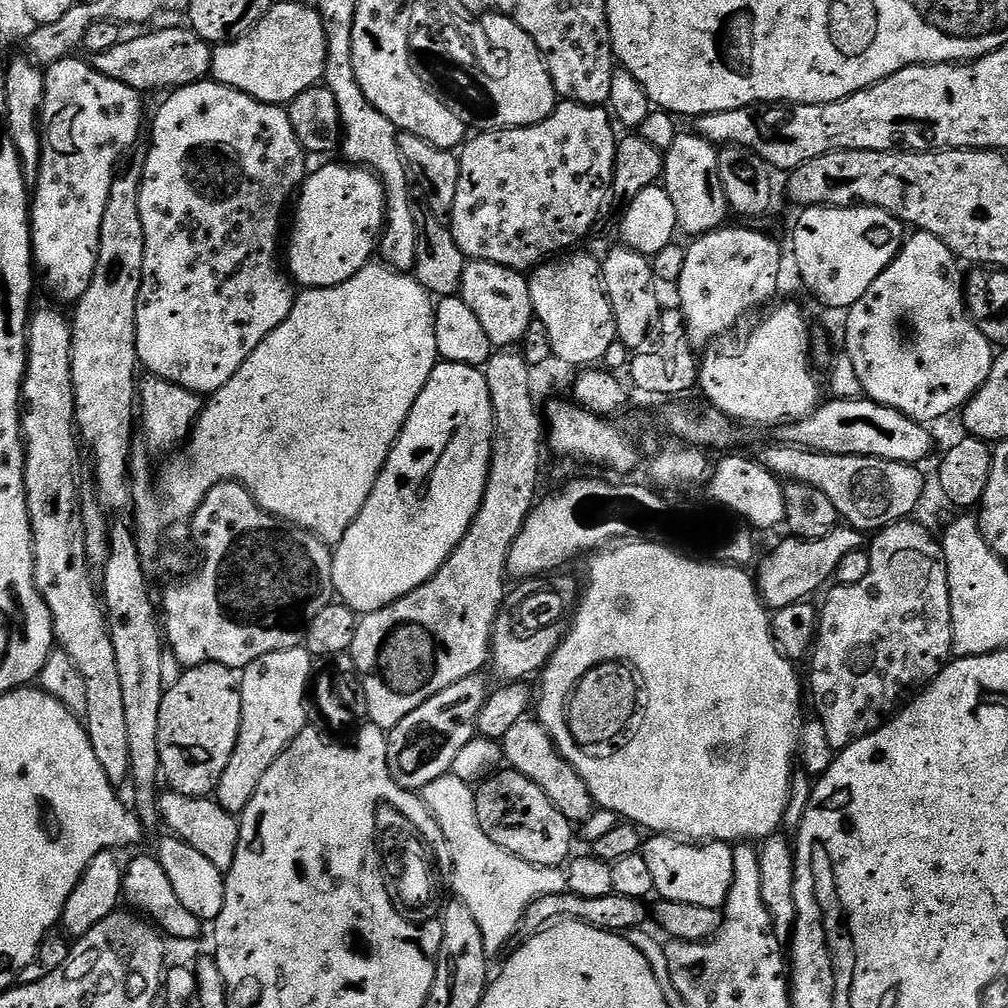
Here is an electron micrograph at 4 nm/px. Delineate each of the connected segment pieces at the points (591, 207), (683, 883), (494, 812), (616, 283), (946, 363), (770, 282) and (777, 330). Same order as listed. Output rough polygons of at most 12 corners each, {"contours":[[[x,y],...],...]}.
{"contours":[[[566,100],[459,149],[452,237],[527,273],[610,200],[617,129]],[[652,834],[642,855],[660,900],[723,909],[733,845]],[[526,774],[475,789],[482,834],[539,868],[573,855],[573,821]],[[617,246],[602,265],[616,338],[653,339],[662,311],[653,261]],[[913,231],[849,308],[867,399],[959,413],[994,345],[958,258]],[[725,226],[686,249],[678,307],[707,349],[777,299],[782,247]],[[777,303],[737,352],[699,361],[699,391],[769,430],[821,403],[808,320]]]}

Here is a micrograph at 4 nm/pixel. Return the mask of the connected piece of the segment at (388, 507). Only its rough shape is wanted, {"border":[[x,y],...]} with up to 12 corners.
{"border":[[437,363],[332,554],[357,614],[418,590],[482,506],[485,373]]}

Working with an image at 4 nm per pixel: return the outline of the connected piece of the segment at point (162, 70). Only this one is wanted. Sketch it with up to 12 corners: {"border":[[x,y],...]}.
{"border":[[191,27],[95,53],[92,68],[141,94],[196,84],[213,45]]}

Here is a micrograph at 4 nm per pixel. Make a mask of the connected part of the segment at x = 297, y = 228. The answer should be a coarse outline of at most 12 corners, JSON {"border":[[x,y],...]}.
{"border":[[315,169],[294,200],[286,272],[354,278],[386,227],[380,177]]}

